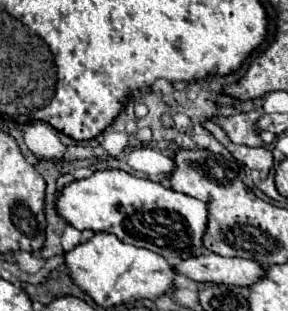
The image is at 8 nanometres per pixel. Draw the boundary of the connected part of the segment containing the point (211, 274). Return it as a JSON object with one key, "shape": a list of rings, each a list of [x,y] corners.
{"shape":[[[202,254],[182,260],[174,266],[178,274],[194,282],[250,286],[264,276],[264,268],[246,258],[224,258],[218,254]]]}

